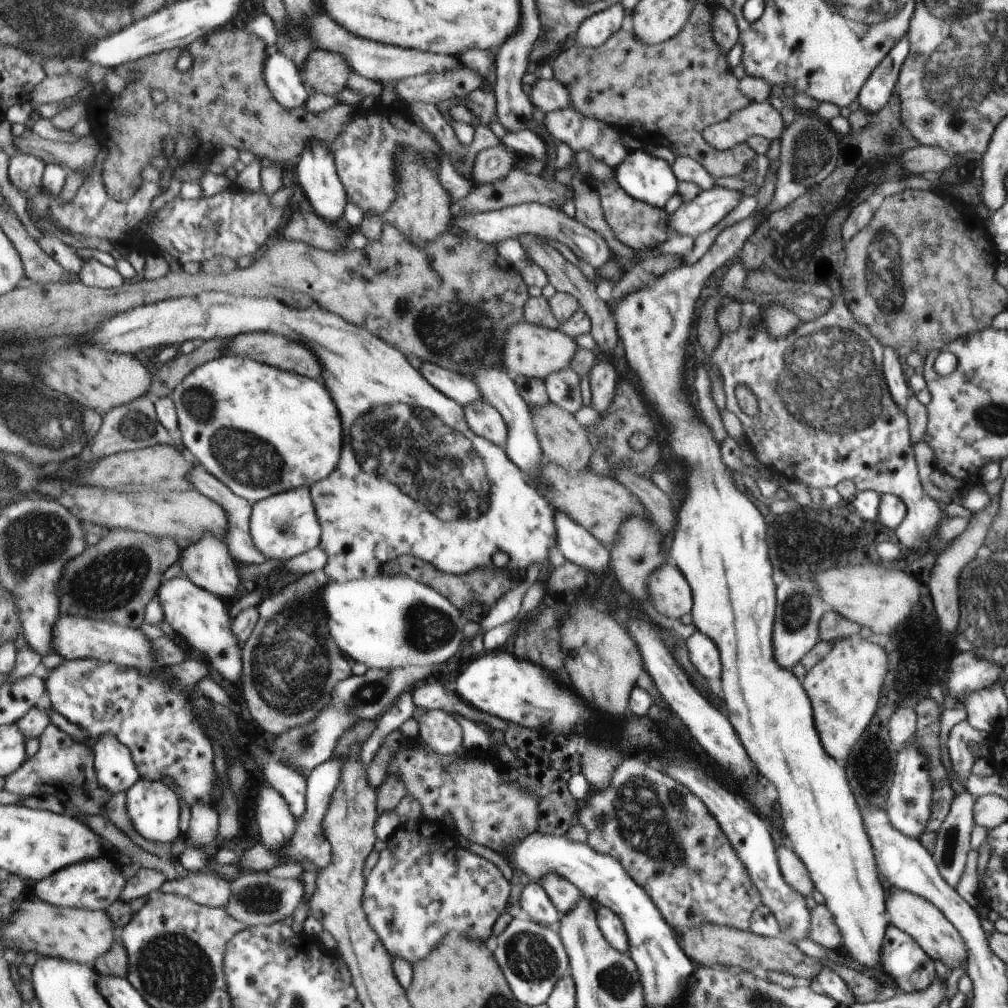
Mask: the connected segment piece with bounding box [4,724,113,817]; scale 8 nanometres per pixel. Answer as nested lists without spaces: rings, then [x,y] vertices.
[[[51,724],[40,740],[40,749],[17,772],[7,777],[4,790],[17,796],[54,795],[67,812],[75,816],[104,815],[107,802],[113,798],[98,782],[94,766],[94,750],[75,742],[61,728]]]

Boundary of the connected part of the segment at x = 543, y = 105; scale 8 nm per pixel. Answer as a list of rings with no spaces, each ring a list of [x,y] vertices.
[[[537,80],[531,85],[528,100],[532,106],[537,106],[544,114],[571,107],[571,100],[566,86],[557,80]]]

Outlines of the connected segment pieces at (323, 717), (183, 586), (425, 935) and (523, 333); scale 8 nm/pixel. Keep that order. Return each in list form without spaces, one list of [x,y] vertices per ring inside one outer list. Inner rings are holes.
[[[407,666],[389,670],[367,669],[361,676],[347,678],[335,688],[333,704],[329,704],[327,708],[323,706],[323,710],[313,722],[277,735],[270,750],[275,753],[281,764],[295,769],[298,773],[303,772],[307,777],[317,766],[335,757],[335,750],[348,731],[354,729],[361,721],[374,721],[389,704],[393,704],[399,692],[427,678],[431,674],[431,668],[433,666]]]
[[[182,573],[176,578],[165,581],[160,587],[158,597],[163,604],[164,620],[174,633],[181,635],[193,650],[203,654],[203,658],[211,662],[213,671],[230,685],[242,682],[244,670],[242,648],[232,630],[234,620],[229,614],[229,608],[225,606],[225,600],[197,586],[191,582],[191,578],[186,578]]]
[[[413,822],[400,824],[394,835],[384,841],[385,848],[379,851],[377,863],[367,874],[366,893],[362,897],[367,923],[378,935],[390,958],[403,958],[411,966],[415,960],[427,956],[427,952],[432,952],[451,932],[461,936],[469,934],[477,940],[489,942],[489,934],[504,913],[510,894],[509,881],[492,862],[465,848],[441,850],[441,840],[423,838],[419,828],[411,825]]]
[[[523,321],[511,324],[507,329],[502,356],[503,366],[510,377],[518,375],[543,381],[559,370],[566,369],[577,348],[574,340],[558,329],[550,330]]]

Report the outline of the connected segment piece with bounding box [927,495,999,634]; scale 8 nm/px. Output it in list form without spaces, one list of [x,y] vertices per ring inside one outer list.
[[[991,496],[983,509],[971,515],[965,530],[959,536],[955,536],[953,540],[947,542],[948,546],[943,547],[943,550],[935,558],[935,564],[933,564],[931,574],[929,574],[927,588],[929,588],[933,612],[937,616],[937,624],[941,628],[941,632],[945,632],[945,634],[951,634],[957,626],[957,620],[959,620],[959,616],[957,616],[959,614],[959,610],[957,610],[957,576],[959,576],[959,570],[963,570],[963,564],[967,566],[973,560],[977,548],[983,544],[985,534],[991,528],[994,518],[998,514],[998,508],[999,496]]]

